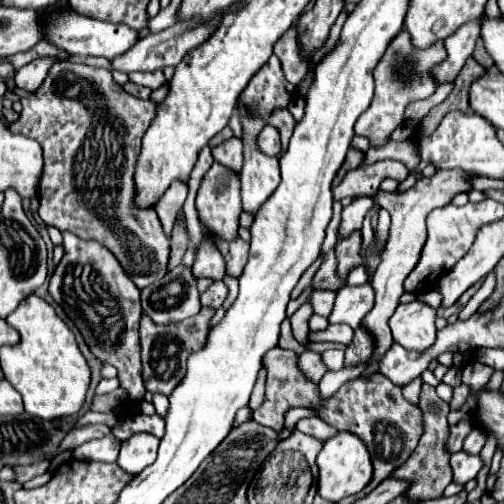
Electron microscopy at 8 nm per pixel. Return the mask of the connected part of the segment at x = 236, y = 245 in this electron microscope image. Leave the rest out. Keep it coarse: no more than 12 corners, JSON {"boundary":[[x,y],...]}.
{"boundary":[[240,237],[220,243],[226,275],[240,277],[248,261],[248,243]]}

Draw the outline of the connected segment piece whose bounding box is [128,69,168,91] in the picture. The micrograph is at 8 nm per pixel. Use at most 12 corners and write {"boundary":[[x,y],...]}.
{"boundary":[[130,73],[132,83],[152,91],[168,83],[164,73]]}

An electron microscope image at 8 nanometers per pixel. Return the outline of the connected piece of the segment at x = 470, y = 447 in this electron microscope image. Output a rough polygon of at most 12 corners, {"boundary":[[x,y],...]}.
{"boundary":[[472,429],[464,441],[468,453],[480,453],[484,431]]}

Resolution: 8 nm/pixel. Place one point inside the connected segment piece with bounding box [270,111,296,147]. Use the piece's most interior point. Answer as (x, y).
(282, 120)

